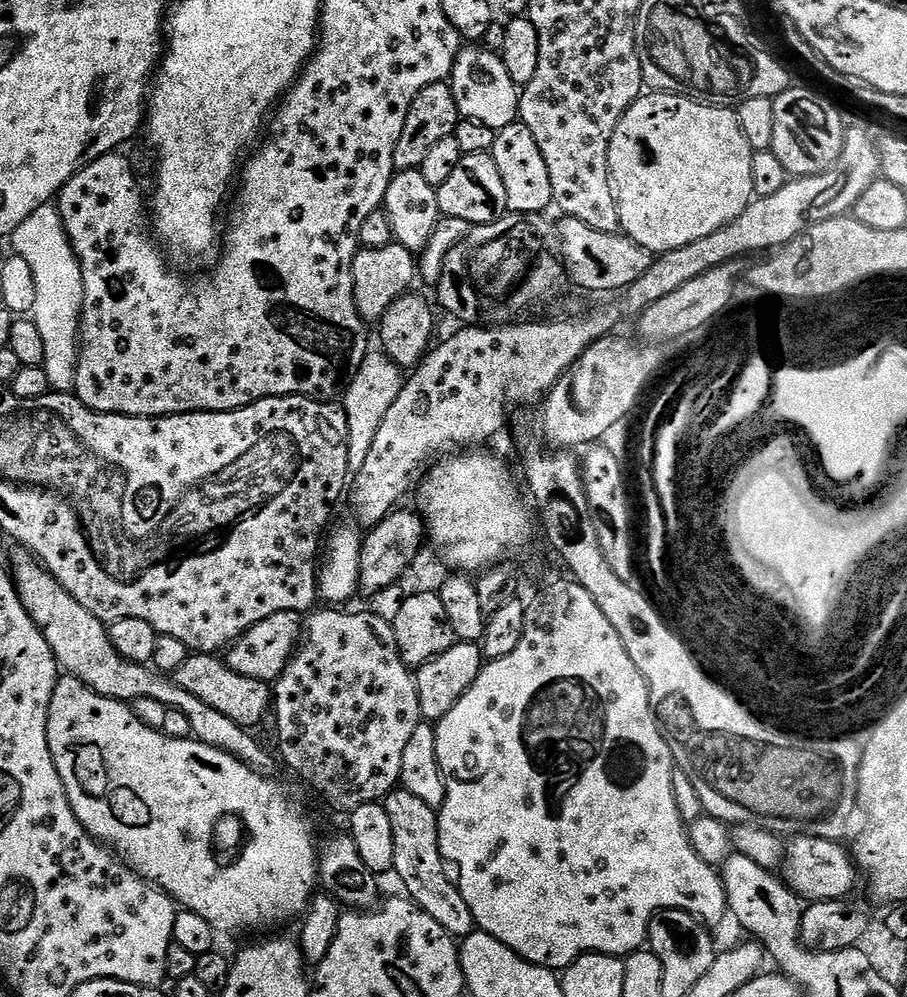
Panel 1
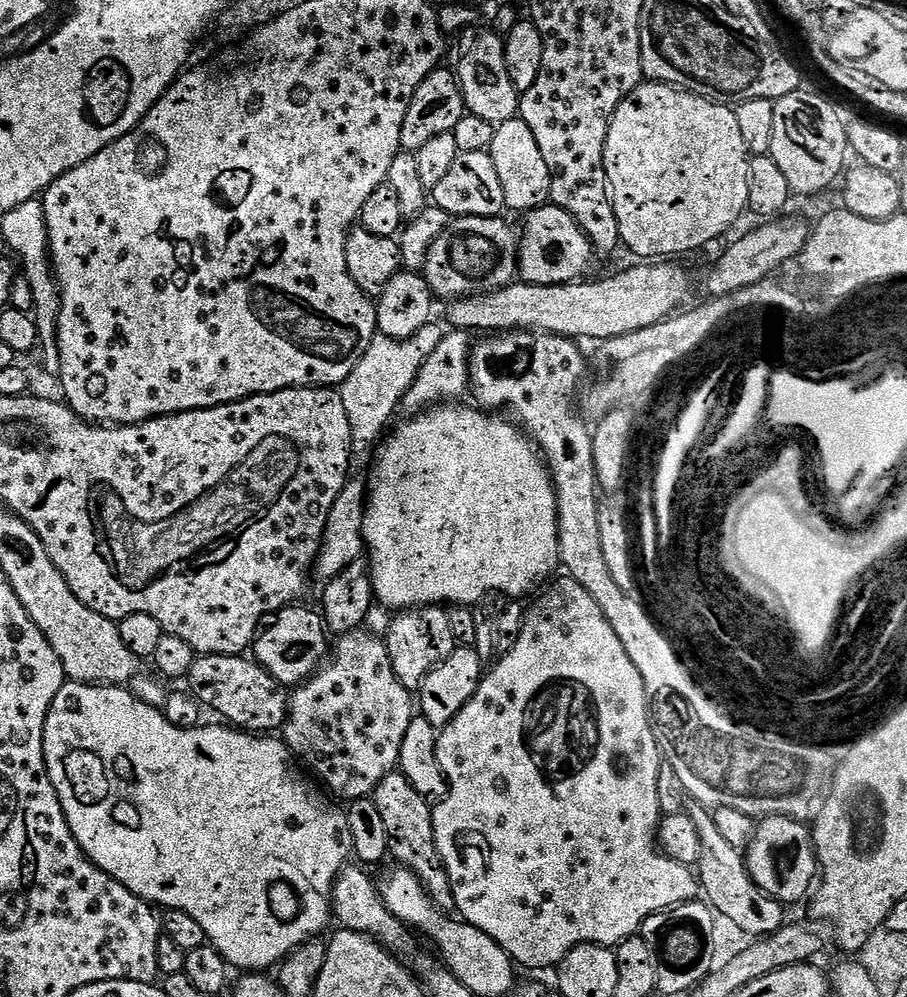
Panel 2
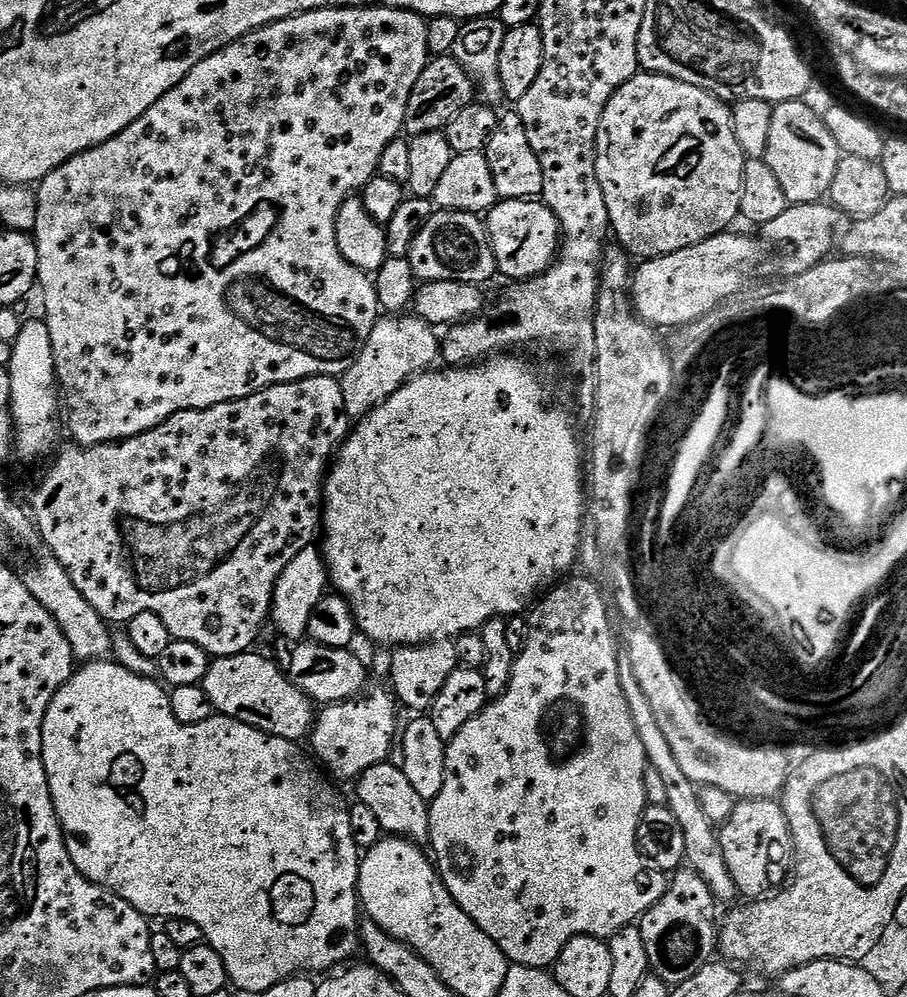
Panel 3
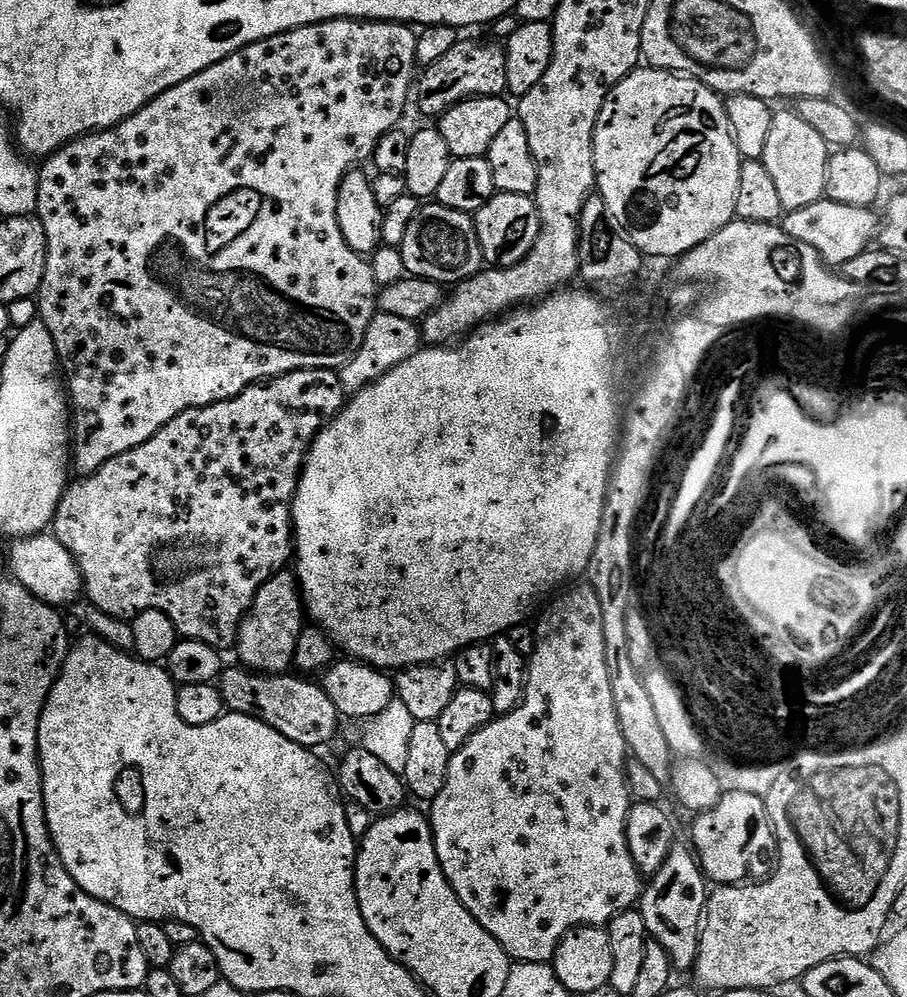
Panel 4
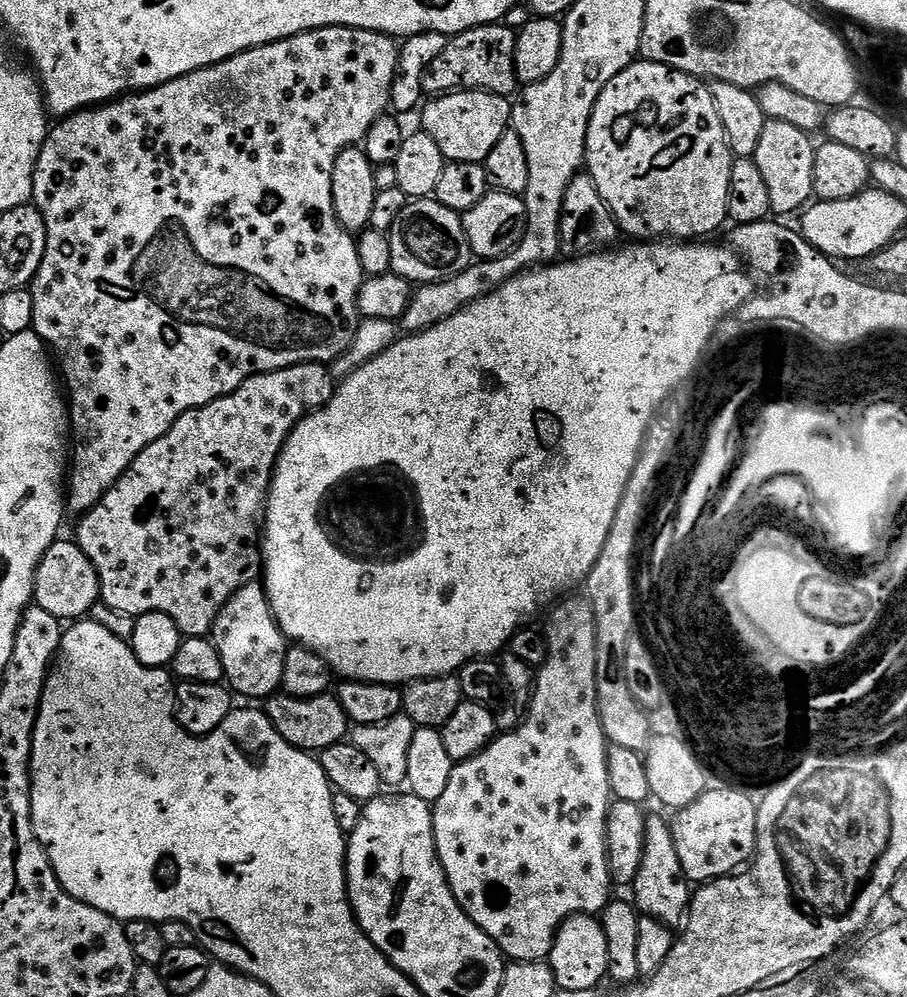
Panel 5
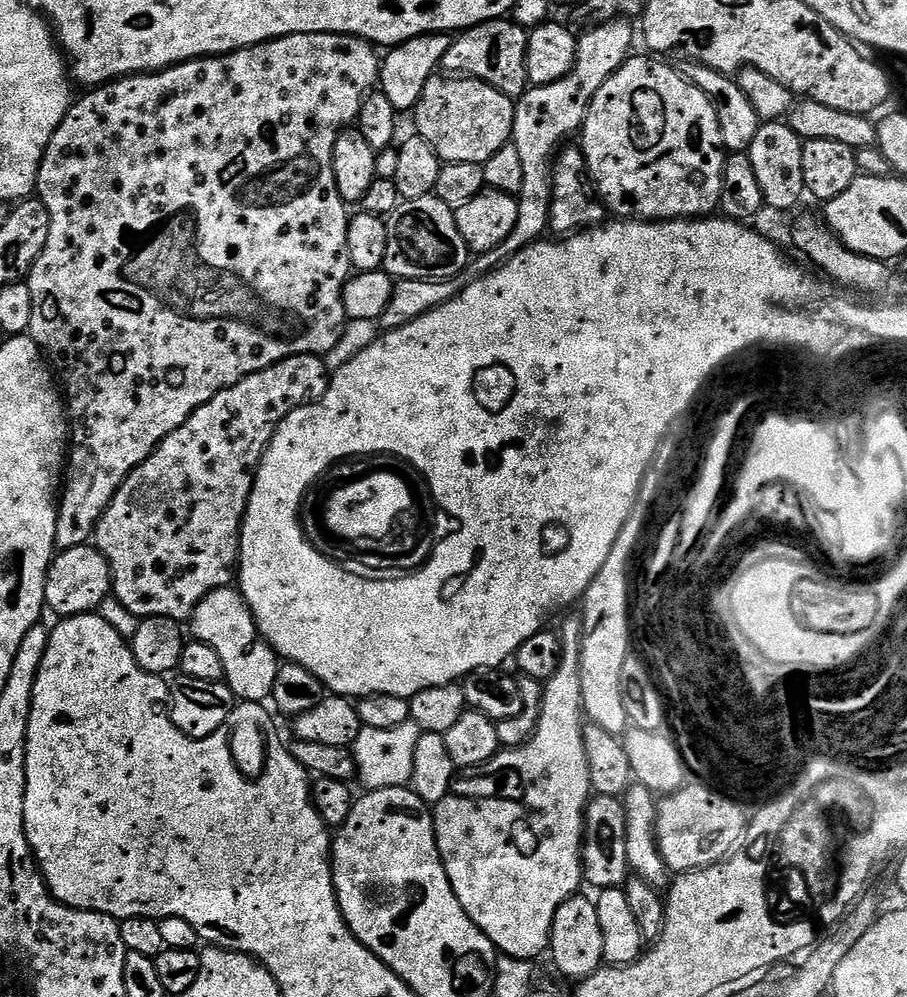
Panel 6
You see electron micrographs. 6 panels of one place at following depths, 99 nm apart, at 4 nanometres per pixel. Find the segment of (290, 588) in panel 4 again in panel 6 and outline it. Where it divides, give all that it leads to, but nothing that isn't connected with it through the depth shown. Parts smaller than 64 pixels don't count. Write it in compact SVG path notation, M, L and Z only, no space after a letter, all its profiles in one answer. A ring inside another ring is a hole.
M239 587L215 588L206 594L194 610L190 627L191 639L206 642L206 646L214 646L214 650L218 650L226 683L237 701L264 702L271 697L281 661L273 648L261 638L250 606L244 601Z

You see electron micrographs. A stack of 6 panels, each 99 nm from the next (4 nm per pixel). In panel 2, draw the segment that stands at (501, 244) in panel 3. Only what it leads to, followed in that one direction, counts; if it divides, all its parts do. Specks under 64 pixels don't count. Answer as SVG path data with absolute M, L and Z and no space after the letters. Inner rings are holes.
M551 202L543 204L523 217L524 236L518 240L520 256L519 279L526 284L550 286L551 284L571 284L579 281L592 264L594 249L588 236L578 226L578 222L566 210Z

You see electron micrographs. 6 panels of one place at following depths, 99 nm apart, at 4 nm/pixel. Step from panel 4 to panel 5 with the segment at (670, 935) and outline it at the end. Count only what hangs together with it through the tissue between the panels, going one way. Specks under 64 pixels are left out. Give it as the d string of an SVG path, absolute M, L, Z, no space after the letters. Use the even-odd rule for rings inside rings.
M654 814L649 815L646 822L646 842L642 850L642 866L630 886L630 892L636 895L634 903L637 909L643 915L676 930L685 923L689 915L693 891L688 875L682 870L682 862L678 862L678 849L674 847L669 821Z

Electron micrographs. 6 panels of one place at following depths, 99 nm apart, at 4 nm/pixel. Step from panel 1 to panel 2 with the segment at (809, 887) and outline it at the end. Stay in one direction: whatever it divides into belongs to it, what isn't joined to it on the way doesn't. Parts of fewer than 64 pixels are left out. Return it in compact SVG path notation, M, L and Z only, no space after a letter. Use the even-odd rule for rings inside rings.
M791 816L763 817L757 823L756 836L746 849L746 859L748 872L757 886L785 906L796 904L807 896L809 899L818 880L816 845L812 843L812 833L801 821L793 820Z

